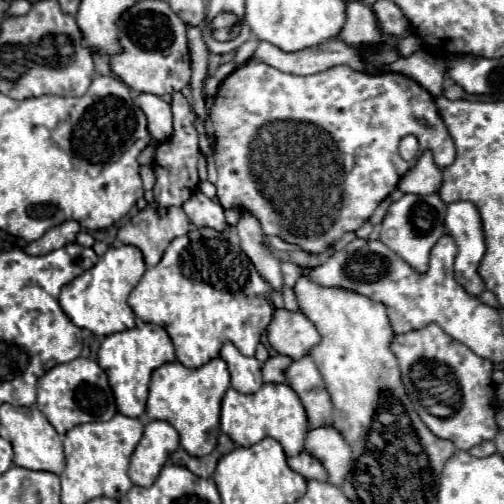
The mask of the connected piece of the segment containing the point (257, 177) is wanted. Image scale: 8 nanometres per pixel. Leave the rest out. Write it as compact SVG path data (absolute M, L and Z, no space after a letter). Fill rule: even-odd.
M248 60L220 84L210 118L216 134L220 204L226 210L248 210L260 220L264 234L276 234L314 254L332 248L346 232L356 232L416 164L418 158L406 162L398 154L398 142L406 134L418 138L418 154L426 150L434 154L438 168L450 166L456 156L434 98L418 82L396 72L366 74L334 66L312 76L294 76Z

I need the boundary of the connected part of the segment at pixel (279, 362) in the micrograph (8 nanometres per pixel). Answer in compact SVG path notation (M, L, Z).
M276 354L276 356L270 356L264 366L262 366L262 378L264 382L284 382L284 370L290 366L292 358L288 356L282 356L282 354Z

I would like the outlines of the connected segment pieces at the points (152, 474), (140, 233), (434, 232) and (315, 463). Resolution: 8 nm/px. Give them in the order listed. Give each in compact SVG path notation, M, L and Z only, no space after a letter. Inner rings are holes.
M164 420L146 422L144 436L130 458L130 480L138 486L150 486L176 448L178 432L172 424Z
M150 202L118 230L116 238L122 244L140 248L144 254L144 262L148 266L156 266L168 244L174 238L188 234L188 230L190 220L180 206L172 206L166 210L166 214L160 214L158 204Z
M404 194L400 200L392 202L388 208L388 214L382 220L380 228L380 240L400 254L414 270L424 272L428 268L428 254L432 246L438 242L438 238L444 234L444 216L446 216L446 204L438 194L418 196L418 194Z
M300 452L298 456L288 458L288 466L290 466L294 472L302 474L306 480L310 480L310 478L322 480L322 482L328 480L328 472L326 472L324 466L320 464L320 460L312 458L308 452Z

